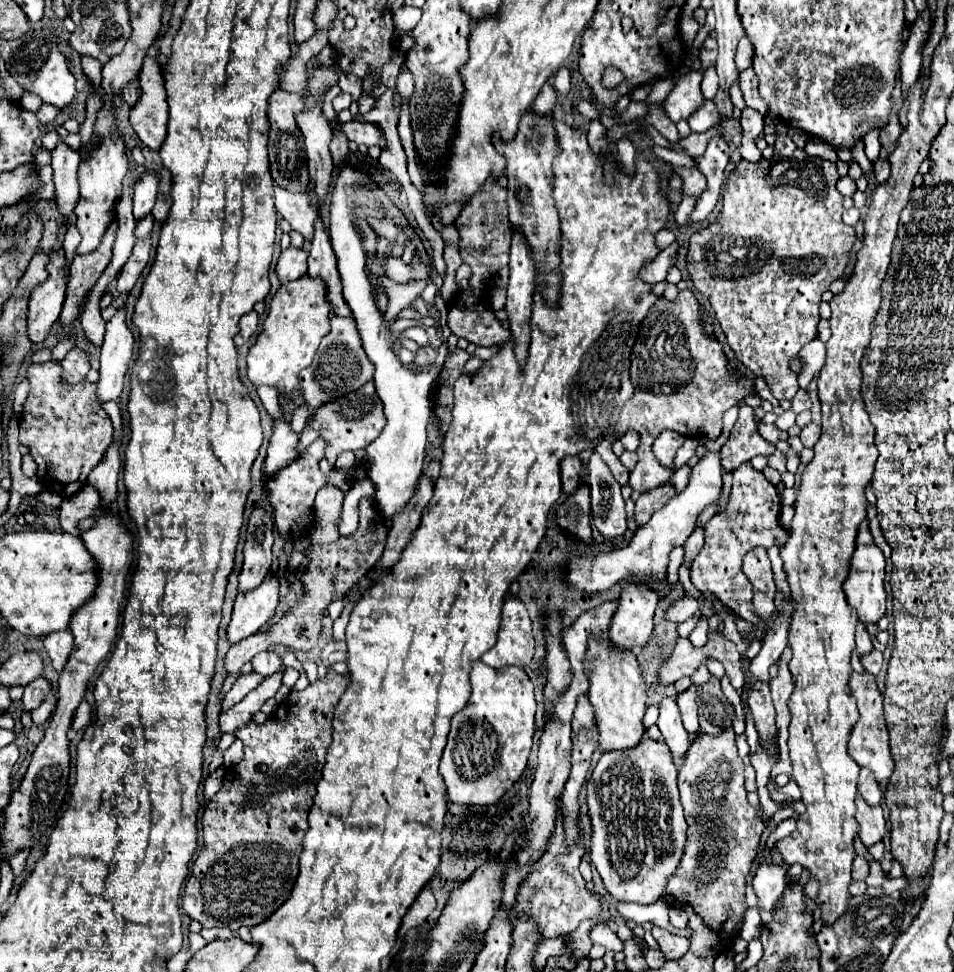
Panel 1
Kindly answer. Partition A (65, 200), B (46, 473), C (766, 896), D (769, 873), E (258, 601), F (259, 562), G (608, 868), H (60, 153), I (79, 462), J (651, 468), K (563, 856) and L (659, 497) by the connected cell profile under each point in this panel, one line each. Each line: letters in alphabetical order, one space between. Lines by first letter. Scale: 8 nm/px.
A H
B I
C D
E
F
G
J
K
L

